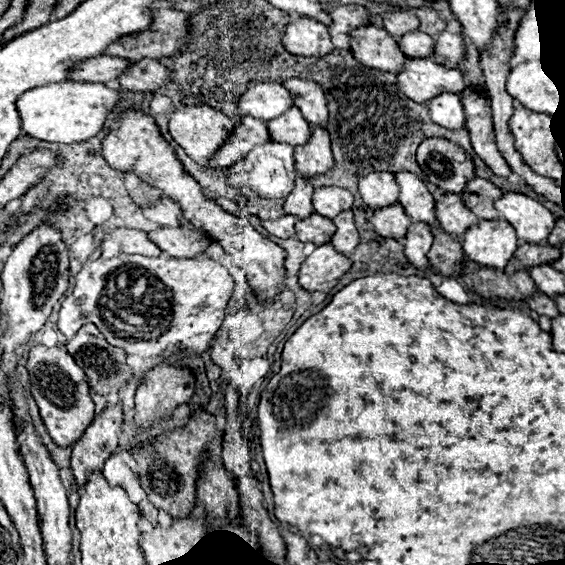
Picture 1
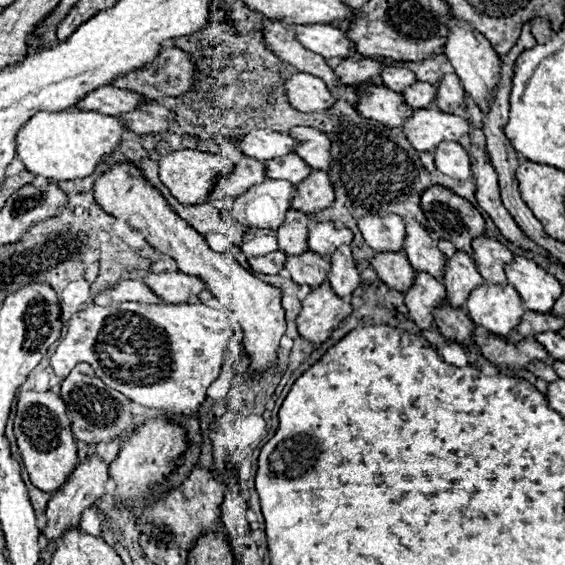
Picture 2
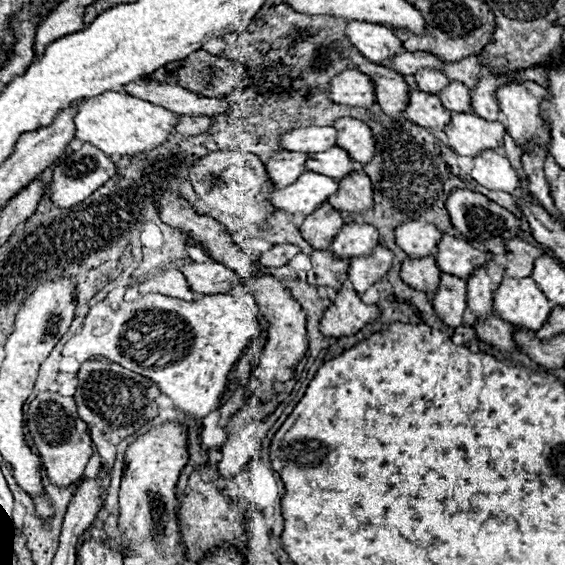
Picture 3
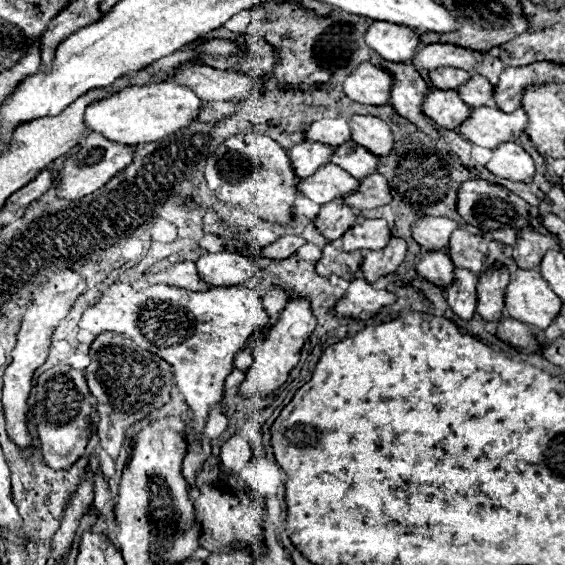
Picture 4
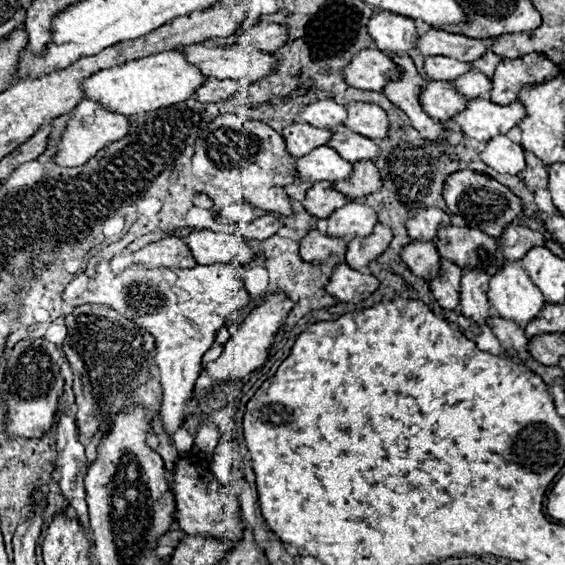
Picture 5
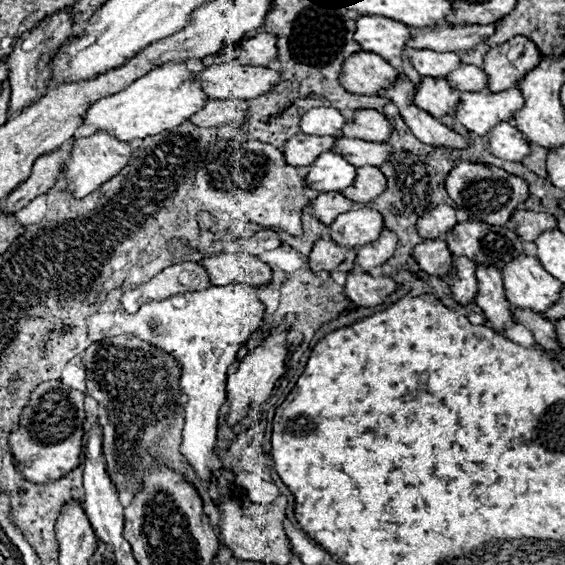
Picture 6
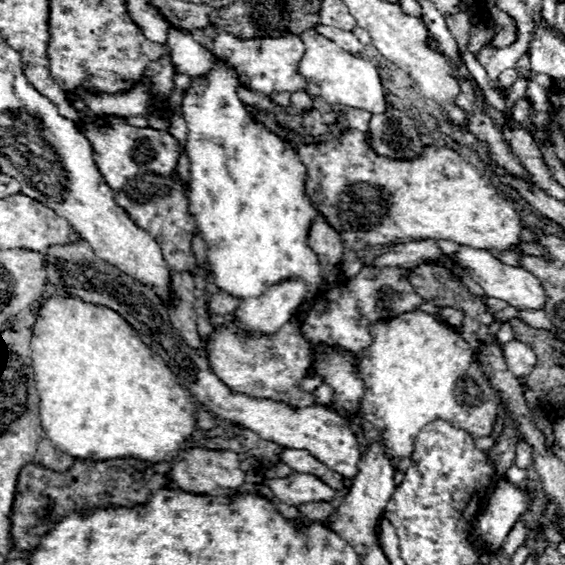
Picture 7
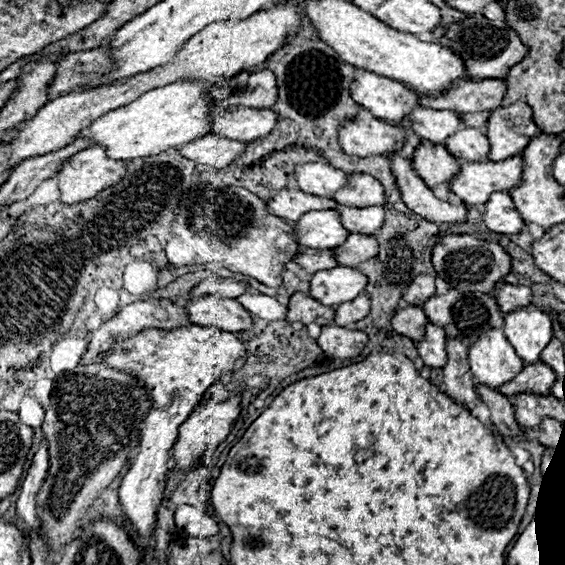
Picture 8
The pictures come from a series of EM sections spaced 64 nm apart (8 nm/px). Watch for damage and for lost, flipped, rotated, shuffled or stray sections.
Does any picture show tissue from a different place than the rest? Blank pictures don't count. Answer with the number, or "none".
7

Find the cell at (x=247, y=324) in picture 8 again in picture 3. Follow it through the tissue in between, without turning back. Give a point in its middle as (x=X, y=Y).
(x=216, y=278)

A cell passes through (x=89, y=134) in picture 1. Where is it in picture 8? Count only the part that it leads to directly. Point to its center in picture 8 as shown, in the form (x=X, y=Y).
(x=158, y=120)

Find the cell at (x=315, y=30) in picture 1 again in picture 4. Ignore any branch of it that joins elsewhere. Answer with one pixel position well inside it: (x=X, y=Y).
(x=370, y=85)

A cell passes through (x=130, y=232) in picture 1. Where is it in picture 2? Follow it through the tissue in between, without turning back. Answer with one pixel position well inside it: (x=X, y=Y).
(x=126, y=291)

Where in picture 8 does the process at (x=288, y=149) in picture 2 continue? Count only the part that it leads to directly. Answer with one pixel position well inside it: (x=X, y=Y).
(x=319, y=178)

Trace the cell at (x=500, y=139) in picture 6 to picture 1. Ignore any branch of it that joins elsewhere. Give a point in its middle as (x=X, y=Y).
(x=447, y=110)

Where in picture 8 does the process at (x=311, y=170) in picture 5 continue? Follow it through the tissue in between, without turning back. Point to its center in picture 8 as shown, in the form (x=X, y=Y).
(x=319, y=230)

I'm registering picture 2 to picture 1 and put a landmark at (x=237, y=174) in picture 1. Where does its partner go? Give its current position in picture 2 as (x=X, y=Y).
(x=221, y=210)

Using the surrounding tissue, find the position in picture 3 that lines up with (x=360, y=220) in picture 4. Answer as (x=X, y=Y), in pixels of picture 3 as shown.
(x=349, y=227)

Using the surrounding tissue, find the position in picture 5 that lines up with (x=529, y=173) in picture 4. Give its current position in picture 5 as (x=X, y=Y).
(x=515, y=164)

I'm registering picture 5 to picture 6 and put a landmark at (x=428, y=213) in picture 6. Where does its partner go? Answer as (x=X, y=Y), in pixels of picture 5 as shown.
(x=426, y=218)

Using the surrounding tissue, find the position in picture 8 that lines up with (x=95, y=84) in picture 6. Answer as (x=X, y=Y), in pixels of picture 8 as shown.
(x=88, y=107)

